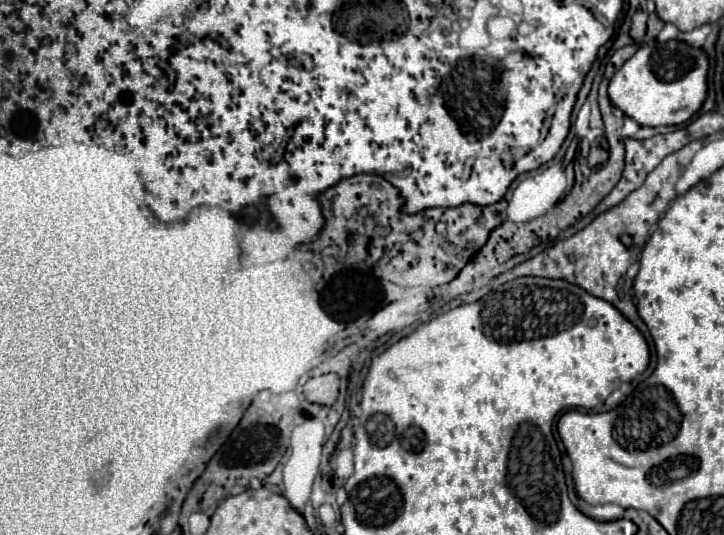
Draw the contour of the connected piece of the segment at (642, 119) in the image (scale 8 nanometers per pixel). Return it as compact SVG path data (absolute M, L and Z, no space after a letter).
M684 41L660 45L640 45L640 49L614 73L608 95L612 103L640 125L680 125L686 123L706 101L708 95L708 55L700 47Z

